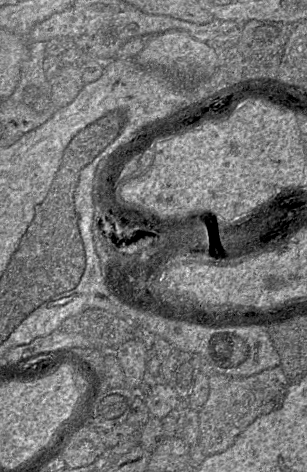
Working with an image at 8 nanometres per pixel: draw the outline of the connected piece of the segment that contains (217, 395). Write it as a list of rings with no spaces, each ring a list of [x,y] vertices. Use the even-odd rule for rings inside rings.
[[[280,365],[248,377],[216,374],[209,382],[209,397],[199,411],[199,444],[207,456],[226,451],[258,417],[277,409],[291,384]]]

